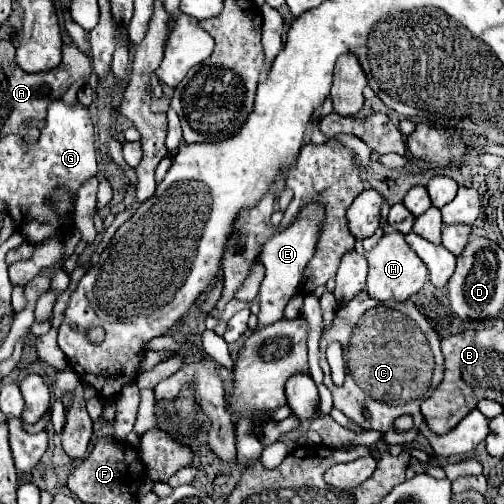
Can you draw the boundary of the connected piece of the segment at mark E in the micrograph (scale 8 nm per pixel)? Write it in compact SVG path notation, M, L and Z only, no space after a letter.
M310 202L306 208L302 208L302 212L294 220L294 224L290 224L282 232L274 234L264 244L260 260L262 260L262 264L266 268L266 276L264 276L260 292L258 292L258 304L260 304L260 314L258 314L260 322L258 322L258 328L274 324L276 320L280 320L282 312L284 312L284 308L288 304L288 300L298 292L304 268L308 266L308 262L314 256L324 216L326 216L326 208L320 202Z

